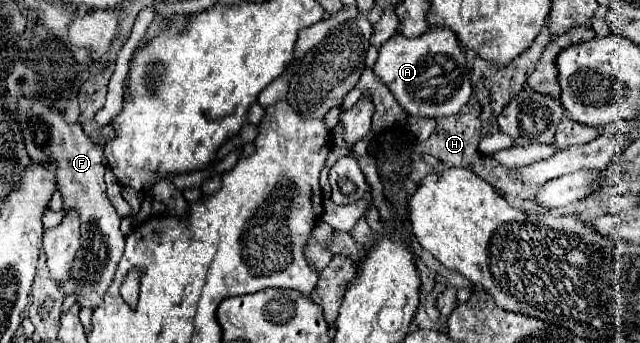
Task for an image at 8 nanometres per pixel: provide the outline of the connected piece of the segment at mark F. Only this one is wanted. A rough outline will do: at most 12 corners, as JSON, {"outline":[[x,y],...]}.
{"outline":[[34,97],[16,119],[32,163],[56,165],[82,247],[60,287],[96,307],[124,253],[104,151]]}

